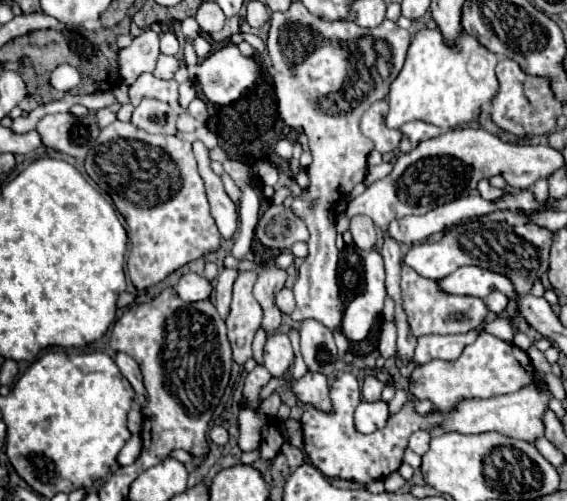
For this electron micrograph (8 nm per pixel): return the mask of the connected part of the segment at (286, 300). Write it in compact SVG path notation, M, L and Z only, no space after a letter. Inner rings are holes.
M281 289L277 293L277 307L283 311L283 313L291 313L293 311L293 305L295 305L295 299L293 299L293 291L291 289Z

